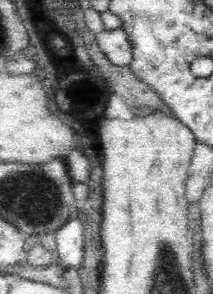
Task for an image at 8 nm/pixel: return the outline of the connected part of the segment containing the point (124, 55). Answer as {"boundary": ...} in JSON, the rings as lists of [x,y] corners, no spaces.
{"boundary":[[[122,27],[100,32],[96,35],[96,41],[103,54],[113,64],[119,67],[130,66],[133,48],[128,34]]]}

